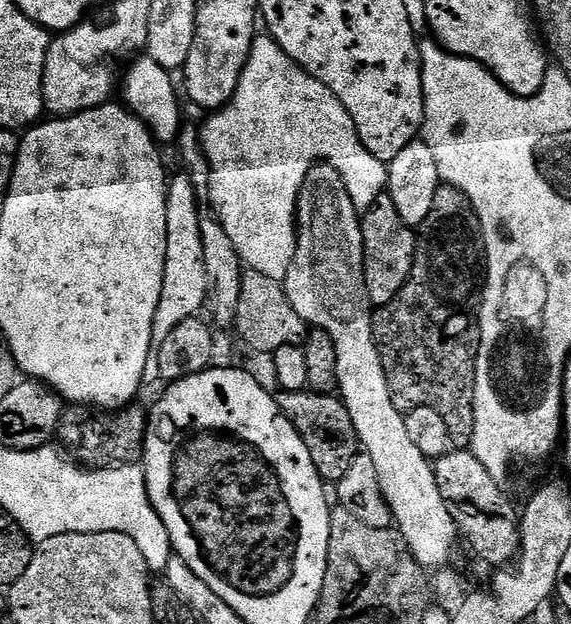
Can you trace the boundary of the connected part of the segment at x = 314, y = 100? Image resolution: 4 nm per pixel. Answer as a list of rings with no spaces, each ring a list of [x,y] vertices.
[[[268,34],[255,35],[250,57],[240,74],[240,82],[236,86],[236,92],[232,94],[232,98],[224,107],[207,116],[210,117],[207,118],[206,125],[201,125],[200,128],[200,139],[202,153],[206,155],[206,164],[210,168],[208,199],[210,199],[211,206],[214,207],[211,208],[213,215],[217,216],[219,222],[224,226],[224,230],[228,230],[228,238],[232,238],[232,246],[236,246],[238,257],[241,258],[243,265],[249,271],[259,272],[279,282],[285,281],[288,266],[292,266],[294,261],[296,242],[298,241],[298,195],[304,186],[304,178],[308,174],[308,170],[312,170],[315,164],[319,162],[331,164],[336,170],[340,170],[340,178],[344,178],[344,182],[348,186],[348,198],[352,198],[352,202],[360,214],[366,212],[368,206],[372,206],[372,202],[376,202],[376,198],[380,198],[387,191],[390,179],[387,161],[368,154],[364,142],[360,142],[358,131],[348,114],[348,110],[344,110],[340,98],[336,98],[336,94],[332,94],[332,90],[328,90],[328,86],[324,86],[324,82],[312,78],[312,74],[308,74],[300,65],[292,62],[292,58],[288,58],[288,54],[284,54],[284,50],[280,50],[278,43]]]

